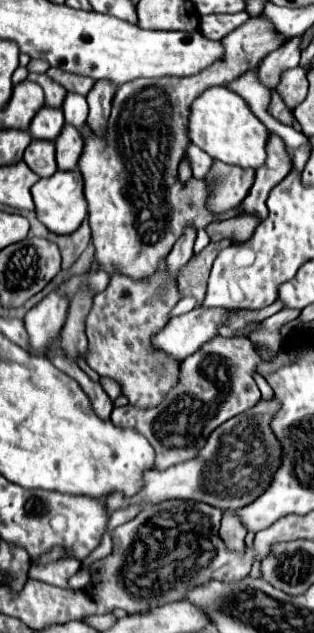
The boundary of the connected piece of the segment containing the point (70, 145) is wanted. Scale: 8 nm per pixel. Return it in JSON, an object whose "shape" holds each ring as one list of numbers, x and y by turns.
{"shape":[[67,124,63,128,63,132,57,136,55,140,57,146,57,168,59,170,75,170,77,168,77,160,83,152,83,136,81,132]]}

